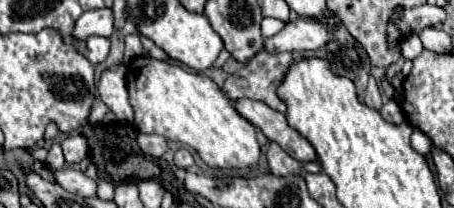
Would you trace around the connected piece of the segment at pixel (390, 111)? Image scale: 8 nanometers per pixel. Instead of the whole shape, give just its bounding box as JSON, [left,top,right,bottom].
[380,100,404,124]

